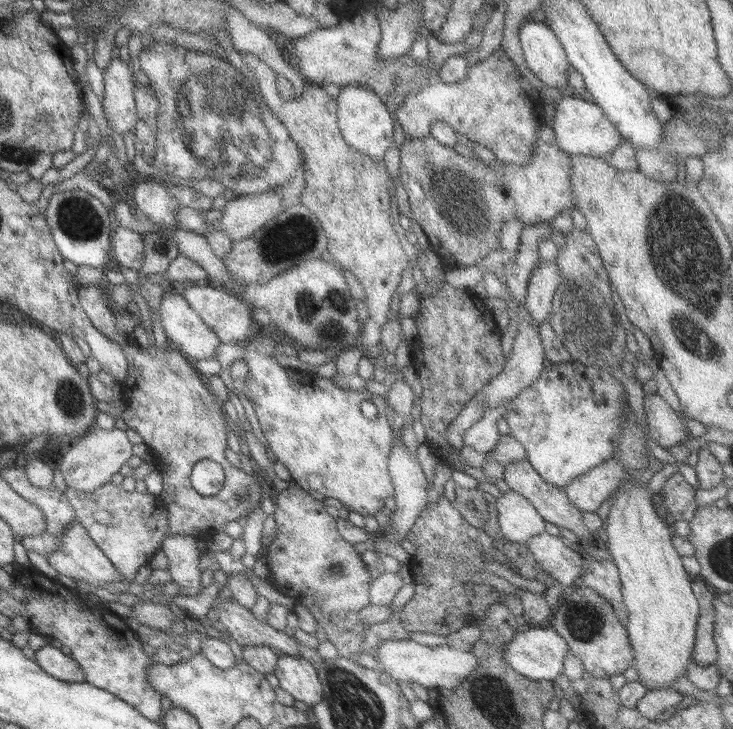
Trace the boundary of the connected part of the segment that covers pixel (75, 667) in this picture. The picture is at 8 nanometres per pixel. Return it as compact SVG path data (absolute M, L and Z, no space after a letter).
M46 644L34 651L33 661L49 676L67 682L85 681L79 664L72 658L61 653L59 649Z

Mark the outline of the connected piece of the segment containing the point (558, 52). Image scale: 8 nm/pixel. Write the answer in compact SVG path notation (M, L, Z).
M543 21L520 23L518 28L520 52L524 60L523 64L533 74L534 78L541 82L542 86L561 87L567 86L567 69L570 68L564 51L559 45L559 40L551 29Z

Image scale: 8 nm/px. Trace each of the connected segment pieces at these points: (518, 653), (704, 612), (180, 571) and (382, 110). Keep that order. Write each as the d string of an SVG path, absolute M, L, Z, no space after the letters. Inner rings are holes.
M539 624L531 629L515 633L511 641L503 644L503 660L509 668L532 681L555 680L563 672L563 655L567 654L566 642L547 624Z
M692 580L690 585L698 604L695 643L693 643L693 649L691 649L691 660L699 666L714 665L715 659L717 659L717 648L712 636L714 619L713 596L715 592L702 581Z
M171 535L161 542L161 554L167 558L167 572L171 576L170 582L173 582L179 590L179 596L193 596L201 592L201 580L199 579L199 550L195 547L195 540L186 535Z
M344 86L339 88L335 104L337 106L336 127L347 146L371 160L381 161L385 150L398 140L397 127L383 101L369 88Z

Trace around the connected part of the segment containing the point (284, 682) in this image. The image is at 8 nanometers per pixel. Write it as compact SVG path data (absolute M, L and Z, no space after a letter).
M279 655L272 672L278 680L278 687L308 706L321 700L322 688L315 664L302 657Z

